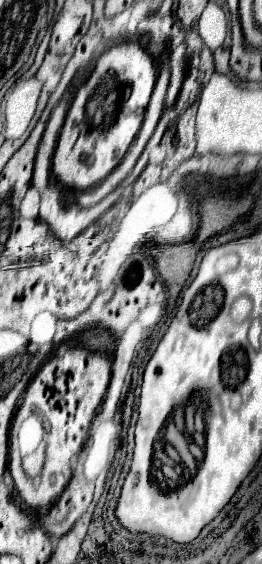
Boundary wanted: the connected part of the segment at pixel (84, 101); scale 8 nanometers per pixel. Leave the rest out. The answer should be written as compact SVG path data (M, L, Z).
M136 42L112 46L98 58L94 72L78 88L58 138L52 166L62 184L86 190L104 180L120 164L140 130L154 82L156 70L152 60Z

